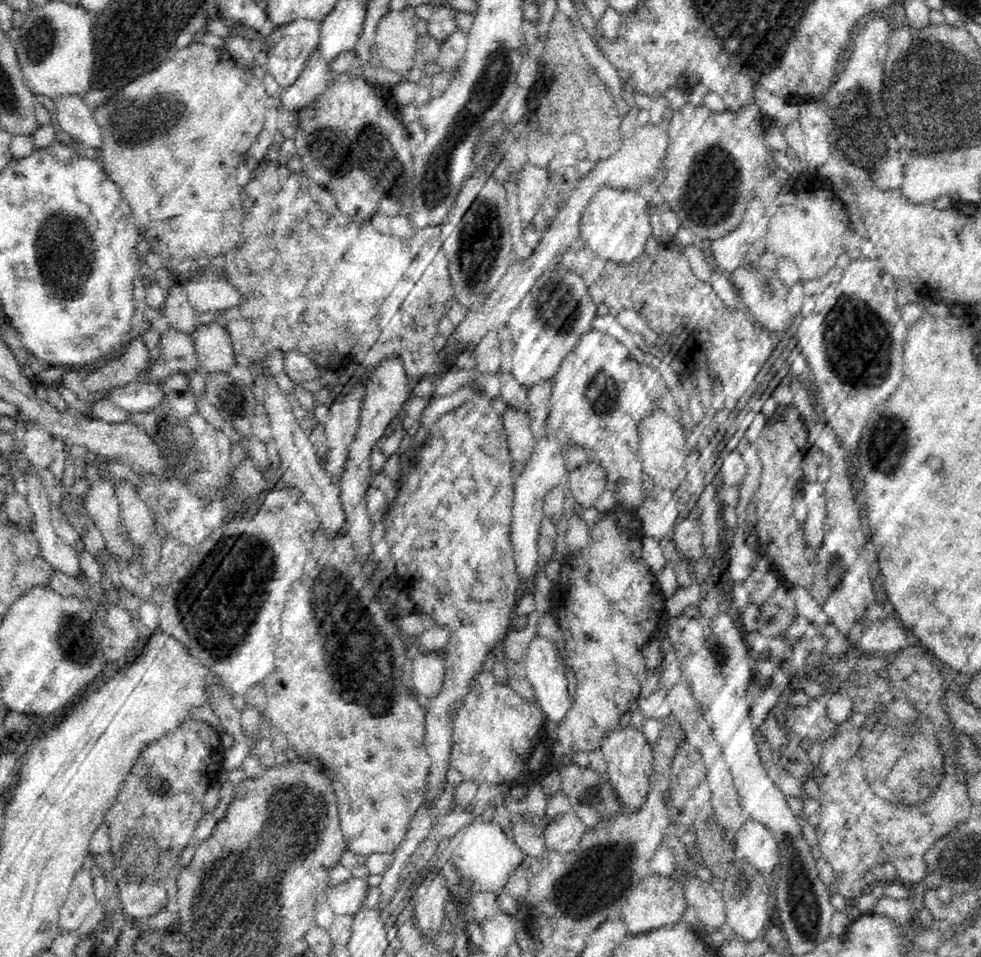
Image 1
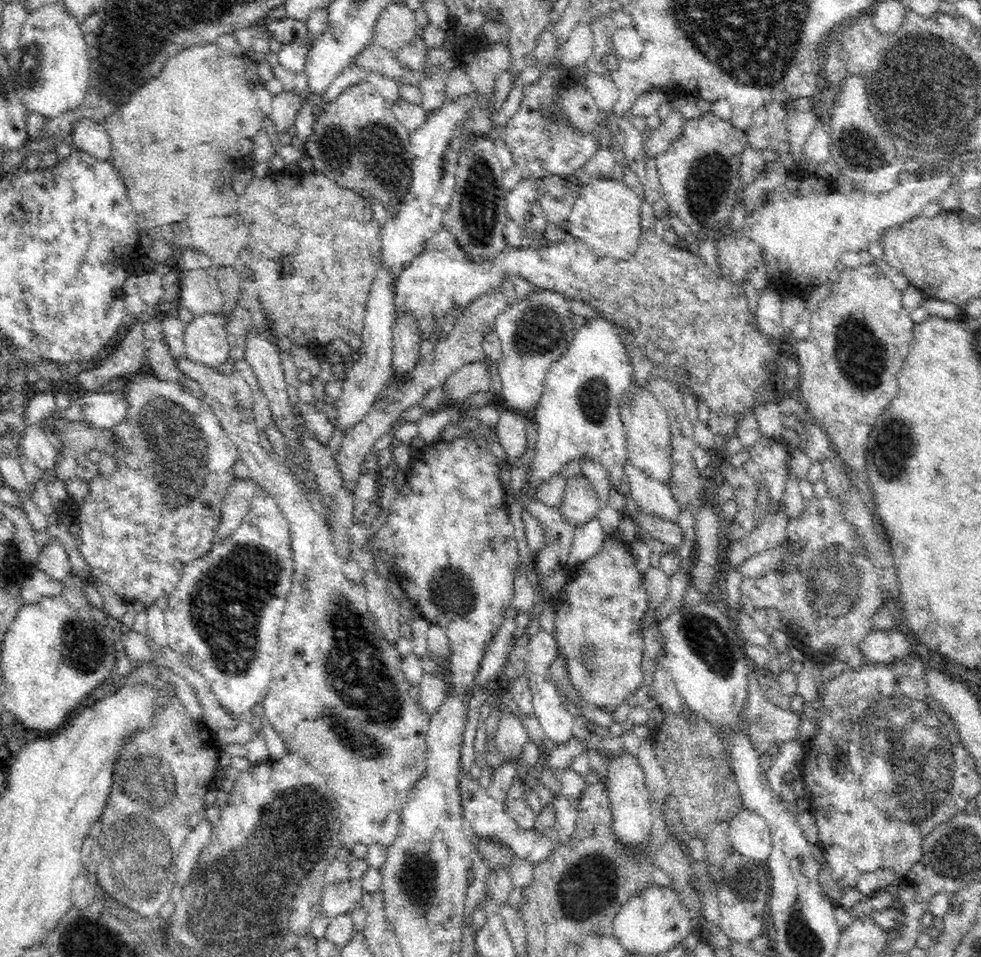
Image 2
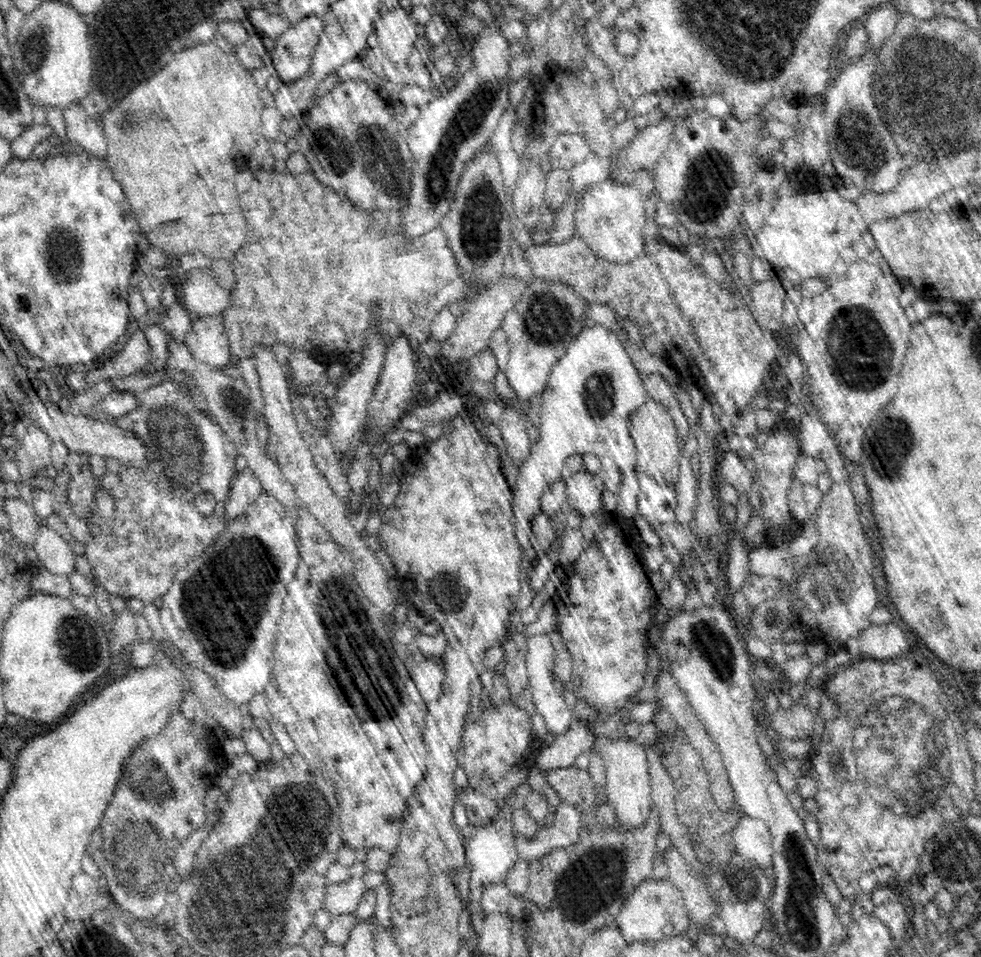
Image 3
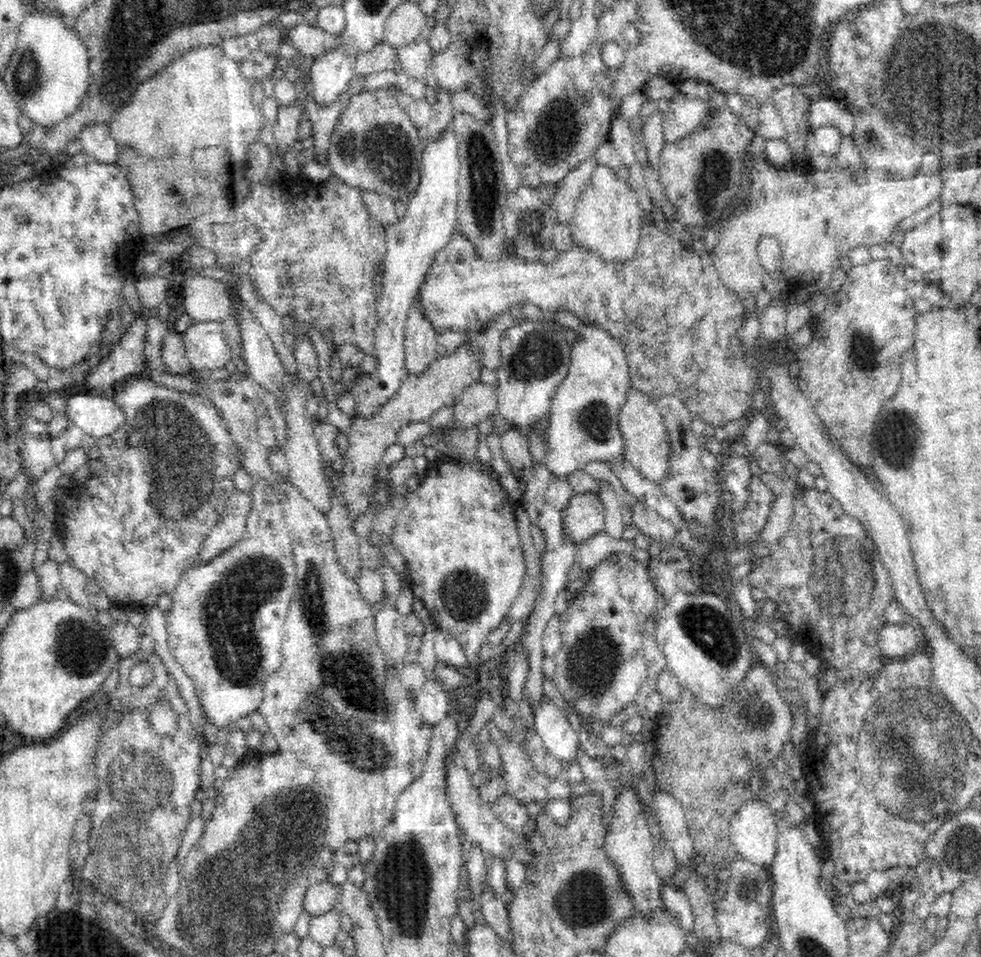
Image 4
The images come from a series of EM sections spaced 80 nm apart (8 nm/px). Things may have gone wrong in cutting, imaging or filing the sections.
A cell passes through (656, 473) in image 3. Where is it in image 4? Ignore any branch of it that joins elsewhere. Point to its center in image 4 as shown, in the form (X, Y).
(644, 434)

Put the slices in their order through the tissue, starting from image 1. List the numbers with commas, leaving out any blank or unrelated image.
1, 3, 2, 4

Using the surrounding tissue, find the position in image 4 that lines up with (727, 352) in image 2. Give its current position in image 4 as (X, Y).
(730, 357)

